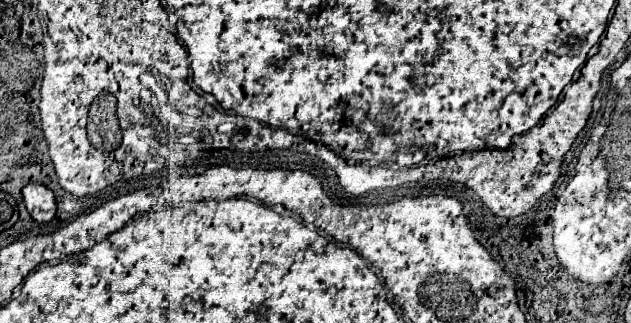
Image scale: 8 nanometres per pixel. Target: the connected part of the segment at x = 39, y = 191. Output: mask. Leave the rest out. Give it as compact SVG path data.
M30 182L22 188L24 204L36 222L50 222L56 214L56 200L50 188L38 182Z

